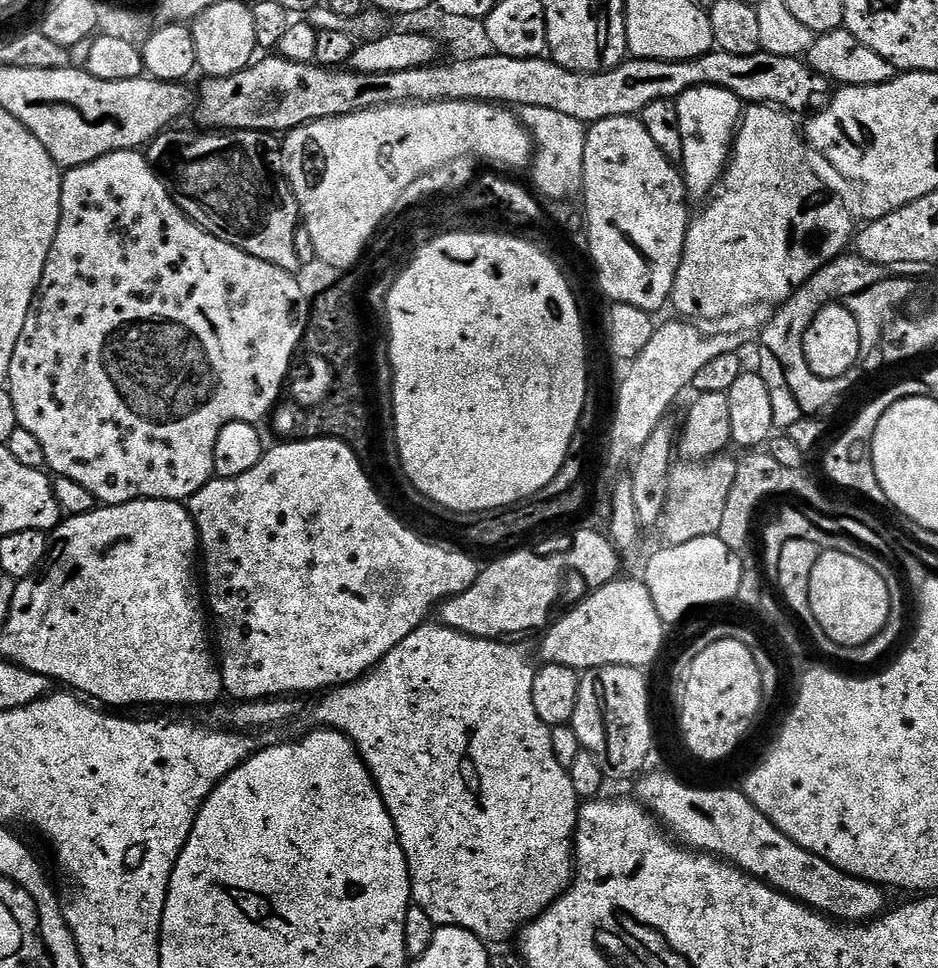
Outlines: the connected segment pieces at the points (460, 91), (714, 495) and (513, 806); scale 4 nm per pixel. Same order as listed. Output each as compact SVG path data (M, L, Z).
M713 50L706 53L705 56L699 56L693 60L638 60L635 58L625 59L624 63L620 64L617 68L611 68L605 72L571 72L566 70L560 64L556 63L551 58L541 58L535 56L534 58L510 58L509 56L502 56L493 54L488 57L478 58L474 61L460 61L453 59L450 64L443 64L437 62L426 68L415 68L414 70L398 70L394 74L362 74L361 72L353 72L351 70L329 70L320 67L319 64L313 62L310 64L303 64L302 62L290 62L286 58L282 58L279 54L268 54L265 60L257 59L255 62L243 68L238 74L233 76L217 76L215 78L205 79L204 85L200 88L200 96L198 92L198 108L200 104L200 120L205 124L205 129L215 130L217 133L223 134L226 132L263 132L265 134L287 134L293 128L300 128L304 124L309 124L311 120L324 120L327 116L349 116L350 114L358 114L365 112L371 108L386 108L390 104L433 104L439 100L475 100L477 102L497 102L502 106L512 106L516 104L517 109L524 107L545 107L546 110L554 110L559 114L566 114L569 118L577 119L578 122L585 126L591 126L602 122L606 118L618 118L619 116L635 116L639 117L640 111L646 106L650 106L650 102L658 102L659 100L677 100L680 95L688 88L697 88L698 86L716 86L722 90L729 91L734 94L745 105L751 106L753 104L766 104L769 106L782 106L783 111L789 114L797 114L796 112L804 112L803 114L815 114L821 110L832 100L834 95L834 85L832 81L828 80L822 74L818 74L814 69L809 68L807 63L795 56L779 56L778 54L770 54L766 51L755 52L754 54L726 54L719 50Z
M717 454L705 461L684 462L673 471L668 483L666 510L658 525L658 533L667 546L682 546L694 542L694 538L715 536L722 526L722 514L726 511L726 498L730 498L730 486L734 486L737 461L728 454Z
M426 622L421 628L402 638L402 642L398 642L394 650L387 652L379 664L363 678L325 691L319 697L321 700L317 702L312 716L320 728L331 728L348 736L364 759L364 765L368 767L369 774L382 794L386 810L396 827L400 845L406 854L415 907L426 910L426 914L430 914L433 922L441 928L470 930L479 940L489 945L500 944L512 935L513 939L524 925L531 924L559 896L568 891L574 875L578 801L567 768L558 766L558 758L554 758L554 746L550 746L552 728L544 724L542 718L538 718L538 710L534 710L536 668L531 658L518 645L510 644L514 642L467 636L446 627L443 622L432 623Z

